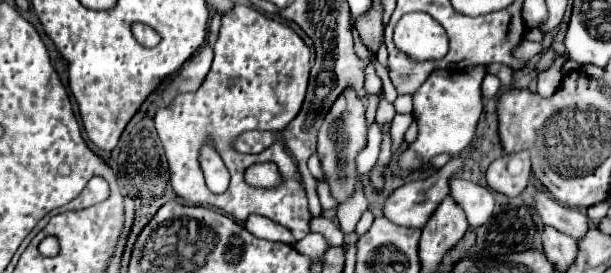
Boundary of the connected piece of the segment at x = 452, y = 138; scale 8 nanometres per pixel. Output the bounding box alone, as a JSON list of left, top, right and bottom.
[400,66,486,170]

